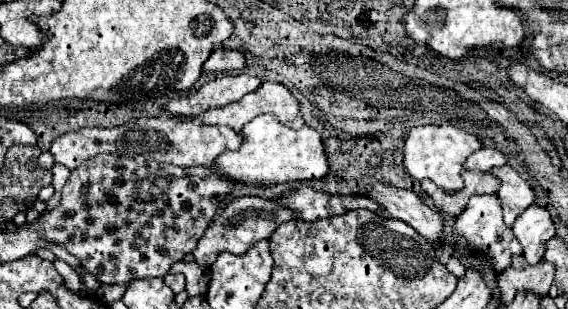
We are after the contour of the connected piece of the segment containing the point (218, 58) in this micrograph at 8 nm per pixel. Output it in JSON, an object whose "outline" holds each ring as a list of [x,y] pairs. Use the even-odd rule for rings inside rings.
{"outline":[[[216,48],[204,64],[204,72],[210,74],[226,74],[230,70],[242,70],[242,68],[244,68],[242,52],[224,50],[224,48]]]}

